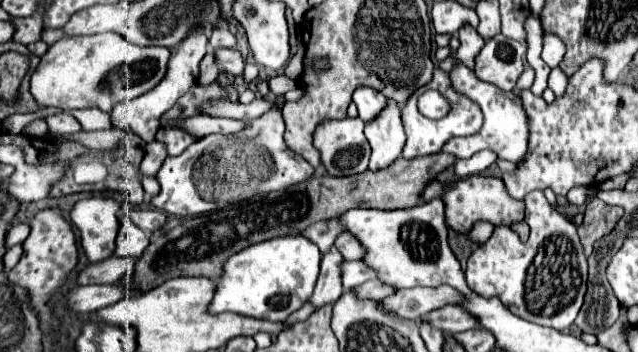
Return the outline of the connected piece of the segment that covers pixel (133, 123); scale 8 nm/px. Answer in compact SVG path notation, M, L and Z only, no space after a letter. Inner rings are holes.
M197 27L195 33L191 37L187 37L187 41L183 41L183 45L179 45L177 49L171 49L173 57L171 57L171 65L167 69L167 77L163 77L161 85L157 85L155 89L151 89L151 93L145 93L143 97L137 97L135 101L125 101L119 103L113 113L111 113L111 121L115 127L123 127L123 129L131 129L133 133L137 133L145 143L155 139L155 133L159 129L159 117L163 111L171 109L173 103L187 93L187 89L197 81L199 77L199 61L203 59L207 51L207 35L203 27Z

